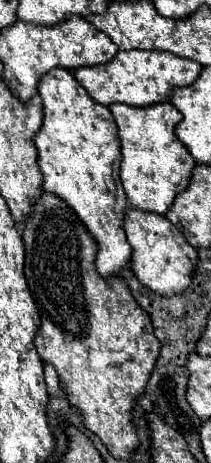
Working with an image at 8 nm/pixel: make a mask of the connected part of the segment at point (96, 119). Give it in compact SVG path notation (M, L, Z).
M54 69L38 85L44 103L44 123L34 137L38 165L44 173L44 189L60 197L80 217L98 245L96 269L102 277L122 275L130 263L132 247L124 233L124 213L128 207L120 183L120 137L114 115L108 107L88 97L84 87L66 69Z

